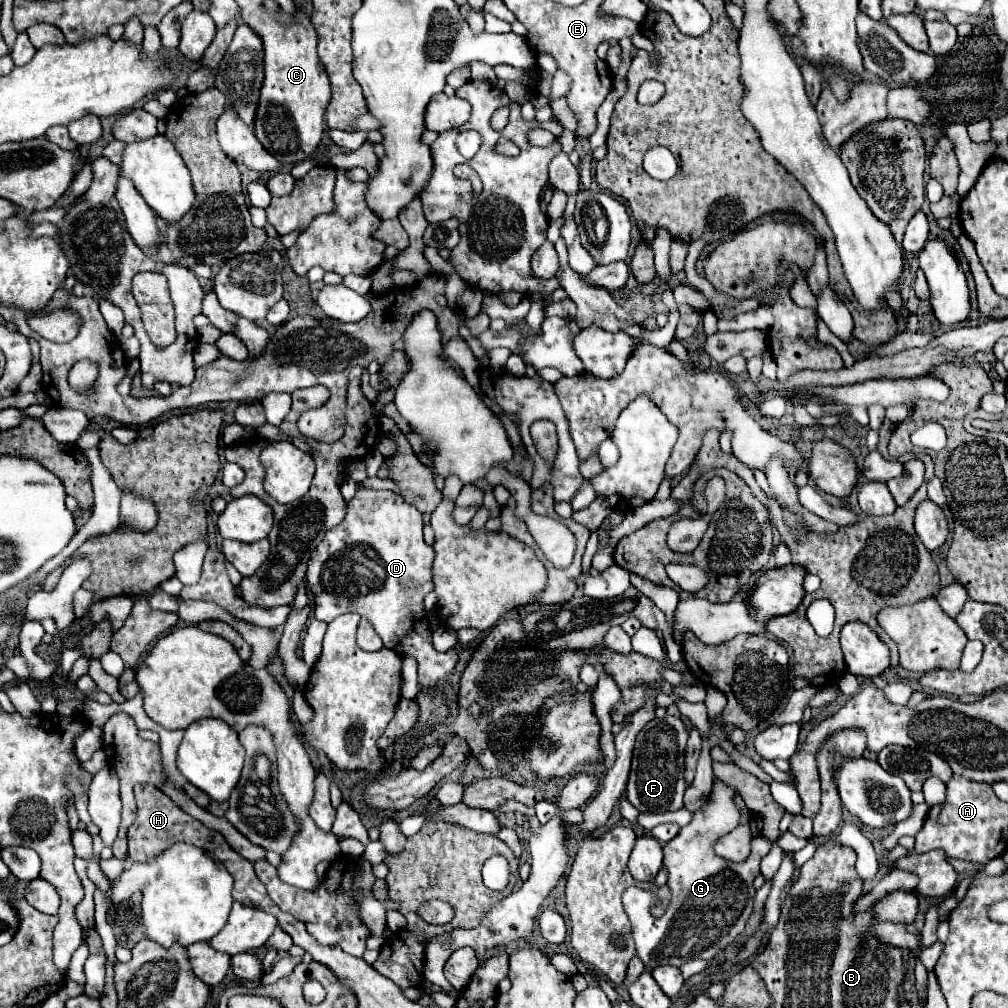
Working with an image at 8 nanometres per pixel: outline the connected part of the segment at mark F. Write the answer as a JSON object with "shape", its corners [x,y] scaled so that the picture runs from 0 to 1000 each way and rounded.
{"shape":[[[661,709],[659,713],[645,715],[631,731],[631,743],[627,751],[627,765],[621,781],[623,795],[637,807],[659,807],[679,801],[679,745],[683,735],[683,723],[679,713]]]}

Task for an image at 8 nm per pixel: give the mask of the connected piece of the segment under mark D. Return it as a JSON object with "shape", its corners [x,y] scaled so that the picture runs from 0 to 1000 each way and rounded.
{"shape":[[[355,485],[351,495],[345,497],[343,513],[337,521],[329,523],[319,539],[312,545],[306,557],[306,580],[312,588],[312,610],[315,616],[331,616],[341,608],[355,608],[365,614],[373,628],[379,632],[381,642],[391,644],[395,650],[411,650],[415,654],[415,678],[419,682],[431,682],[440,670],[444,670],[454,650],[450,644],[437,648],[429,642],[429,628],[421,608],[421,592],[429,586],[429,557],[431,545],[423,541],[419,533],[419,509],[401,499],[401,495],[391,487],[371,487],[371,485]]]}

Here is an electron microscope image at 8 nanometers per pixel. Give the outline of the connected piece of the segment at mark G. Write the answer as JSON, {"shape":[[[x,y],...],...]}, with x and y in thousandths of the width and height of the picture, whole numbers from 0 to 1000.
{"shape":[[[708,773],[708,781],[706,781],[702,797],[694,805],[688,807],[688,813],[681,820],[677,820],[675,826],[667,834],[663,834],[659,838],[659,860],[663,864],[665,898],[661,900],[657,910],[645,908],[645,896],[649,892],[645,884],[625,880],[617,888],[619,902],[627,916],[627,932],[631,938],[631,947],[637,951],[637,955],[643,963],[647,963],[655,957],[677,959],[679,955],[683,955],[687,951],[706,953],[714,943],[718,943],[718,939],[722,939],[730,932],[732,926],[736,926],[740,912],[746,906],[748,888],[750,888],[750,882],[746,876],[748,876],[748,870],[754,868],[754,854],[764,846],[766,834],[756,828],[748,830],[746,844],[738,856],[726,856],[726,854],[720,854],[720,852],[714,852],[708,848],[706,838],[710,834],[710,828],[720,828],[722,824],[732,820],[732,814],[734,814],[734,803],[728,799],[726,791],[728,791],[728,783],[722,781],[720,777],[716,777],[714,773]]]}

